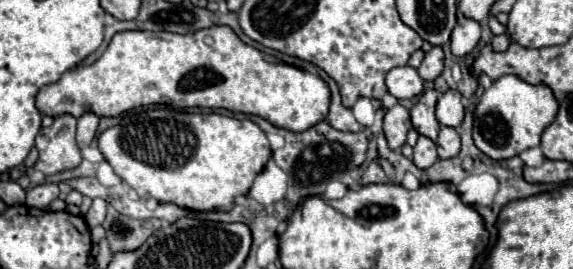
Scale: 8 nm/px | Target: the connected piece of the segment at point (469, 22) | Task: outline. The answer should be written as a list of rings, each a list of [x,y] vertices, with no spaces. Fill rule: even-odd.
[[[458,17],[458,23],[452,31],[452,39],[450,39],[450,51],[456,57],[464,57],[468,53],[472,53],[472,49],[478,45],[480,41],[480,25],[474,19],[466,19],[466,17]]]

